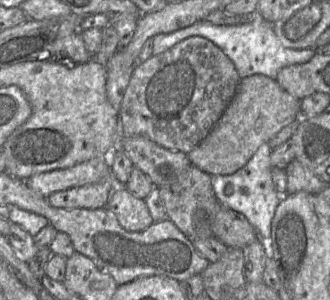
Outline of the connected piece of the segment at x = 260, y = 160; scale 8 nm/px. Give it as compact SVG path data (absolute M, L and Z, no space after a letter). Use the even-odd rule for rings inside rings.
M269 141L263 143L241 169L229 175L211 175L213 190L222 206L243 214L255 227L264 242L271 238L271 223L282 195L279 195L271 176L272 149Z

